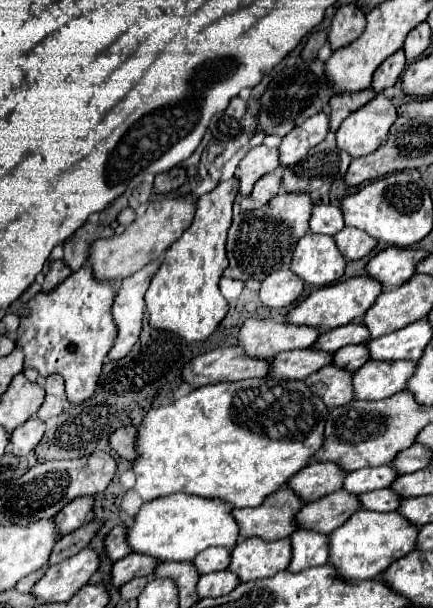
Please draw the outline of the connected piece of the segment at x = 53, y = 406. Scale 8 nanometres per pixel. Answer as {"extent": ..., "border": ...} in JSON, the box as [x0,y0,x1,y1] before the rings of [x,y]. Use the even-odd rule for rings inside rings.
{"extent":[37,375,65,421],"border":[[[51,375],[45,381],[45,403],[37,411],[37,417],[41,421],[47,421],[49,417],[55,417],[63,411],[65,405],[65,383],[61,375]]]}

